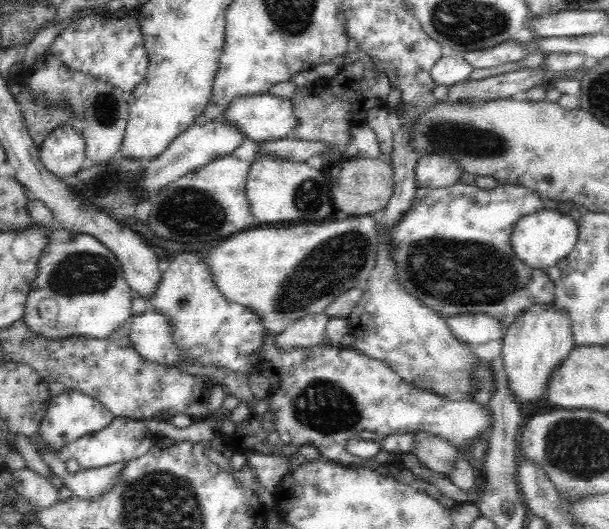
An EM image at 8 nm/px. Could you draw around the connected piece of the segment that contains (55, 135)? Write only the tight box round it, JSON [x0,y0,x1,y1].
[38,126,87,180]

